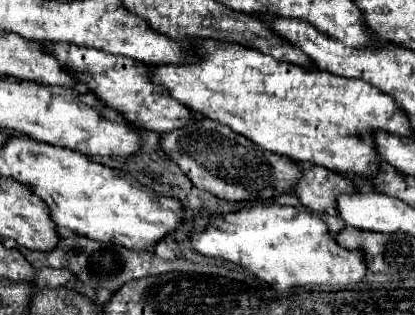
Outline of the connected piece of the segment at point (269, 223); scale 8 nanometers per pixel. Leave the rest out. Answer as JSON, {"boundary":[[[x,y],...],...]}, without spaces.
{"boundary":[[[257,205],[213,217],[205,231],[191,235],[191,243],[205,257],[221,257],[249,269],[279,293],[303,285],[347,287],[359,283],[367,271],[365,251],[339,247],[317,215],[289,205]]]}

